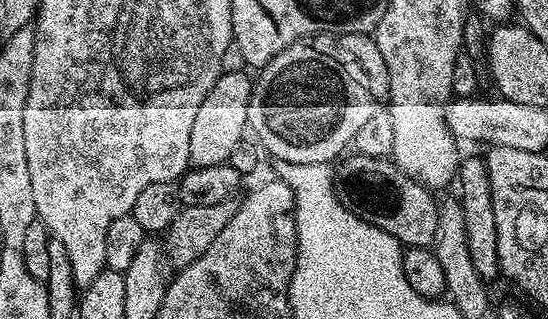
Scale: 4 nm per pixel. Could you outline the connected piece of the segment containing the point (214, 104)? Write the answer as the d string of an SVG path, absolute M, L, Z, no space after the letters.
M244 69L223 72L215 80L211 92L199 104L199 112L195 112L195 124L191 124L191 140L189 141L189 161L193 166L220 166L228 163L231 152L246 137L249 120L249 97L253 91L254 79L244 74Z

